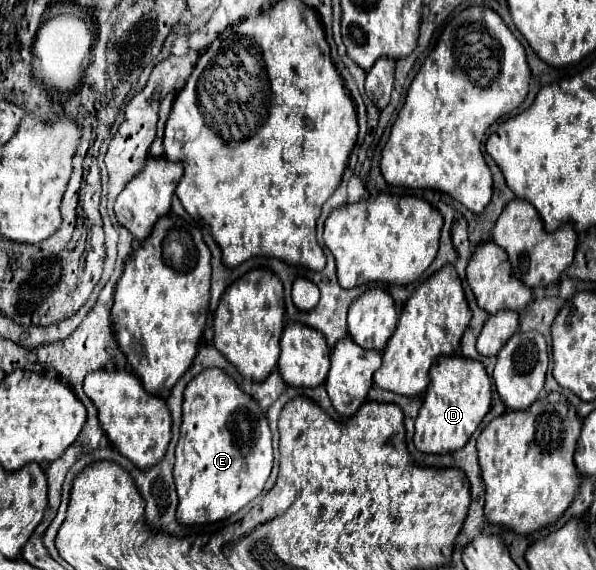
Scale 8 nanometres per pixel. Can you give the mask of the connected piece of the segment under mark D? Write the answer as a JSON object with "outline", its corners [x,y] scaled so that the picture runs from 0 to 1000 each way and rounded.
{"outline":[[[743,625],[723,642],[723,674],[716,677],[710,712],[696,737],[700,789],[720,796],[750,796],[777,786],[804,751],[824,716],[824,667],[807,635],[777,625]]]}

